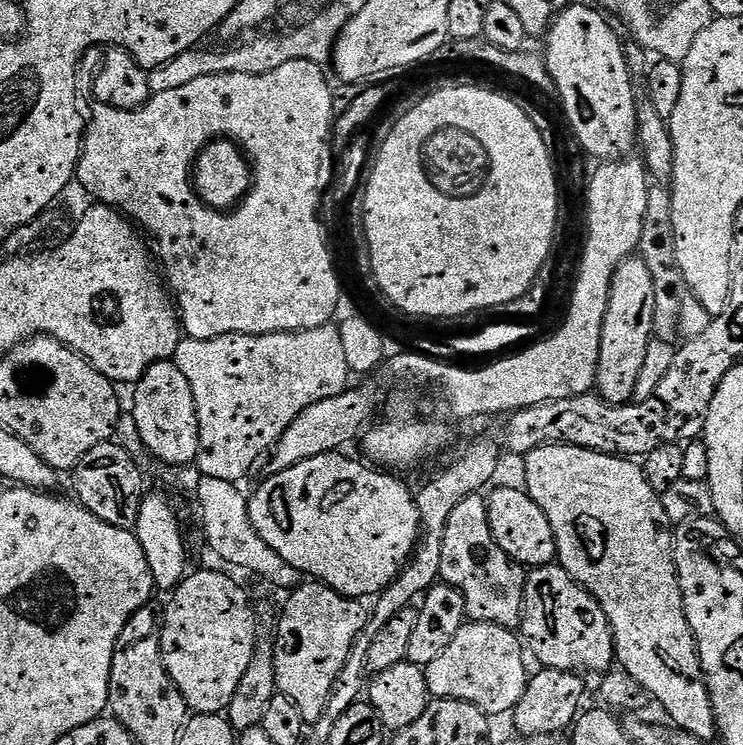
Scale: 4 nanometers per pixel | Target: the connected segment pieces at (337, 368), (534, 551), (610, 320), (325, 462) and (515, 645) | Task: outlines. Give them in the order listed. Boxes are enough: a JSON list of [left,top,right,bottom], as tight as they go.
[[174,323,350,482],[486,487,556,570],[595,258,654,406],[248,451,420,598],[426,622,530,718]]

